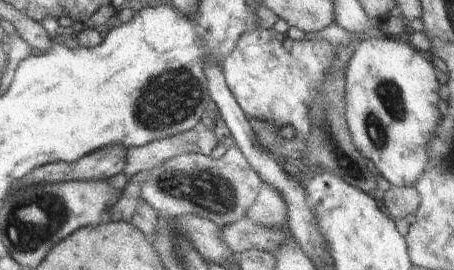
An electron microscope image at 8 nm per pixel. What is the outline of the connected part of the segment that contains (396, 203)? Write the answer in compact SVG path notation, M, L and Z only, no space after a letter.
M396 187L379 192L378 198L384 212L394 221L404 219L408 214L415 214L420 203L420 196L412 187Z

